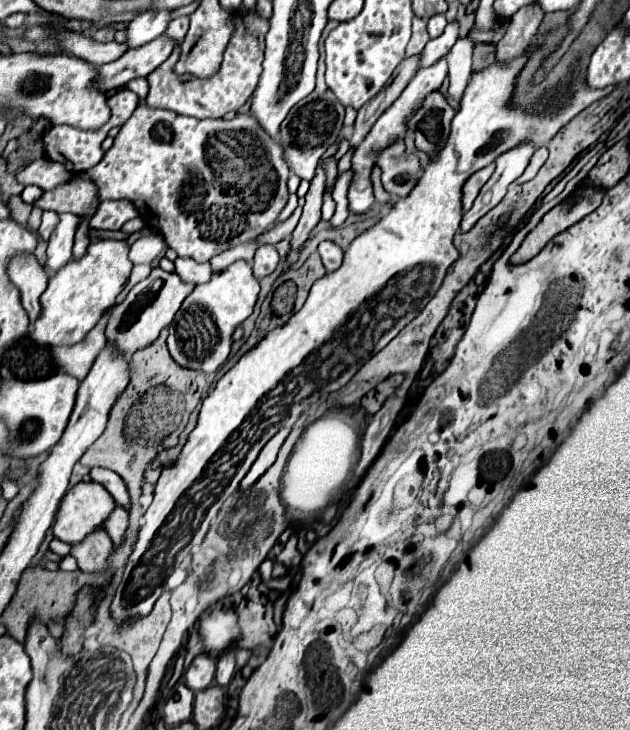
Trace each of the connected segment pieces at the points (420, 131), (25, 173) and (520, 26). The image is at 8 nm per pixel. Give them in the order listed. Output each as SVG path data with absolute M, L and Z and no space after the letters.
M439 92L429 94L429 98L423 102L415 118L411 120L411 130L415 134L417 148L429 156L429 160L435 160L437 152L445 146L449 132L451 132L451 120L457 112L447 104L447 98Z
M35 158L23 170L17 172L17 180L21 184L35 184L41 190L51 190L63 182L69 182L73 174L59 162L51 162L49 158Z
M537 6L521 8L513 18L503 34L503 38L495 44L497 46L497 60L511 60L525 52L531 38L537 34L537 28L543 20L543 12Z

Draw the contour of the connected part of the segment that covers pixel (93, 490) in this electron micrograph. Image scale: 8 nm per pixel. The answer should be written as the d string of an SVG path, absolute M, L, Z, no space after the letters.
M79 482L75 488L71 488L67 492L67 496L61 502L61 508L59 508L55 524L53 524L53 535L65 544L79 544L91 532L95 532L97 528L103 526L103 522L109 518L113 508L115 508L115 500L101 484L97 484L97 482Z

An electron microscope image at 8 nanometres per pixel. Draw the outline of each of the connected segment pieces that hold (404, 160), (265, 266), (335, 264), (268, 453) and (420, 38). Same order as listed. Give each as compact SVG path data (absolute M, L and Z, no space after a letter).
M397 146L383 150L377 164L381 168L381 184L385 192L397 198L405 198L415 188L423 172L419 158L415 154L397 150Z
M263 244L263 246L255 252L255 258L253 258L253 274L255 274L255 278L261 280L261 278L269 276L269 274L277 268L279 262L281 262L281 256L277 254L275 246Z
M321 242L319 244L319 254L321 254L323 266L327 268L327 272L337 270L343 262L343 250L333 242Z
M271 440L263 450L261 450L261 454L259 454L259 458L255 460L255 464L251 466L251 470L247 472L247 476L243 478L243 482L241 482L241 490L245 490L247 486L251 486L251 482L255 482L273 462L275 462L275 458L277 458L277 452L279 452L279 448L281 448L281 444L283 442L277 442L277 440Z
M413 18L413 36L407 44L407 58L421 54L421 50L425 48L425 44L429 42L429 34L427 34L427 22L421 18Z

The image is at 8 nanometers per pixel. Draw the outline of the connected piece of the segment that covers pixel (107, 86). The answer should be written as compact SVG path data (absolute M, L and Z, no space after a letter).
M165 34L147 42L145 46L127 50L119 60L101 66L101 76L97 80L103 92L111 92L115 88L125 86L133 78L147 78L153 70L157 70L173 52L175 40Z

